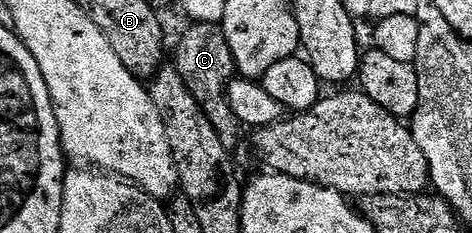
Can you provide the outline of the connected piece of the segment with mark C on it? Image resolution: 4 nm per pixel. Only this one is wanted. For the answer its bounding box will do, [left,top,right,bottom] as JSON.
[178,21,244,148]

